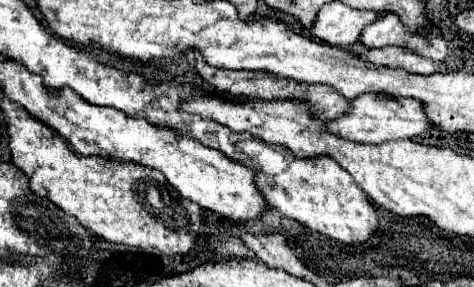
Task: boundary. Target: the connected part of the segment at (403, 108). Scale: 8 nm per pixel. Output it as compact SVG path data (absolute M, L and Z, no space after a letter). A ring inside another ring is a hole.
M366 93L350 101L348 111L342 113L338 119L328 121L326 129L330 133L338 133L340 137L346 137L358 143L382 143L390 139L410 139L410 137L422 135L430 125L432 123L424 113L422 103L406 97L386 97L378 93Z

